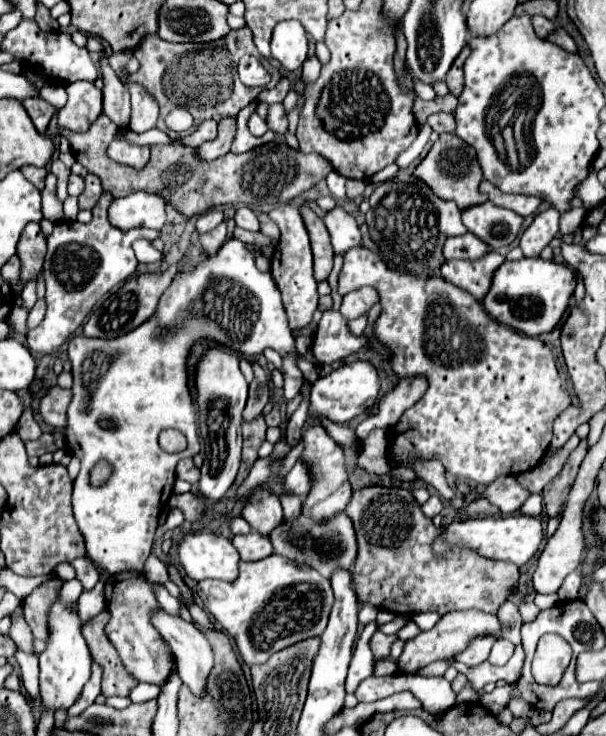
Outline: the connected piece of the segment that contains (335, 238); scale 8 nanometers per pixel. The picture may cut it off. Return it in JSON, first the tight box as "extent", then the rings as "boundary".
{"extent":[323,206,361,254],"boundary":[[[335,206],[333,210],[327,210],[323,222],[331,234],[331,244],[333,244],[335,254],[347,252],[349,248],[361,244],[359,226],[353,214],[349,214],[343,206]]]}

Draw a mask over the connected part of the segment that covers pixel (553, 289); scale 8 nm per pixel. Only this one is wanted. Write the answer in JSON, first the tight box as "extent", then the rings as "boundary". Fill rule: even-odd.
{"extent":[481,258,575,336],"boundary":[[[521,258],[515,262],[505,260],[491,280],[489,292],[483,296],[481,304],[485,310],[501,324],[519,330],[529,336],[539,336],[551,332],[561,320],[563,312],[569,308],[569,298],[575,290],[573,270],[553,260],[543,258]]]}

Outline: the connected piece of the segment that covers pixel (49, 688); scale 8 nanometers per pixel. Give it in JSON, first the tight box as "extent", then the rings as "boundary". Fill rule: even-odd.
{"extent":[39,580,91,710],"boundary":[[[69,580],[59,588],[57,600],[47,614],[49,622],[49,638],[47,648],[39,654],[41,664],[41,698],[43,708],[57,710],[57,708],[71,708],[71,704],[79,698],[87,676],[91,676],[91,652],[81,632],[81,618],[77,612],[77,600],[83,588],[79,588],[79,580]]]}

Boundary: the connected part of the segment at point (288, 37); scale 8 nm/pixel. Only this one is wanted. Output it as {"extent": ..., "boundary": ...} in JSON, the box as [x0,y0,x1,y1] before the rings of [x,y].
{"extent":[271,20,307,72],"boundary":[[[283,20],[275,26],[273,38],[271,38],[271,56],[279,60],[287,72],[295,72],[301,68],[301,64],[307,58],[307,34],[297,20]]]}

